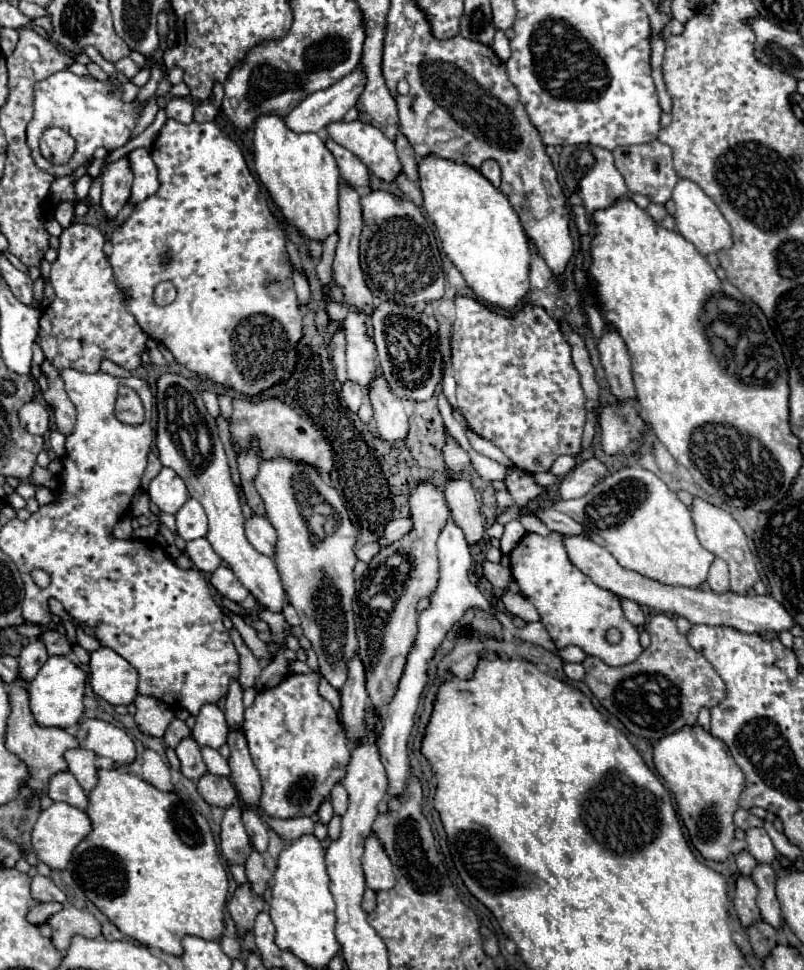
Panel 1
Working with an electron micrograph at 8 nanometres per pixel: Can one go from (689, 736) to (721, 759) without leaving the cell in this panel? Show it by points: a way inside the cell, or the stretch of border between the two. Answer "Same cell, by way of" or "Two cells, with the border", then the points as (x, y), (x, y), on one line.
Same cell, by way of (699, 757)

